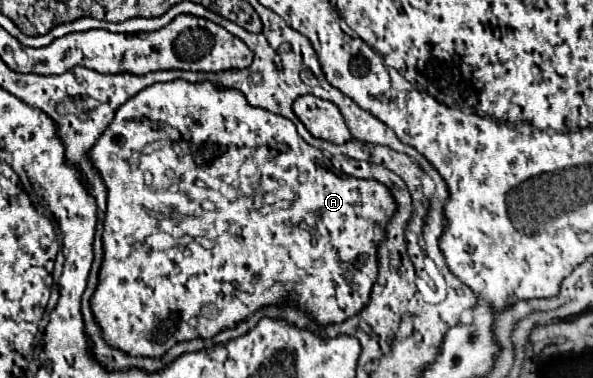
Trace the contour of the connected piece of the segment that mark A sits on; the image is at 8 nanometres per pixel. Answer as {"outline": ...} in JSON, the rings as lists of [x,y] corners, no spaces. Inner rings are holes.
{"outline":[[[174,80],[152,84],[118,108],[114,120],[90,148],[88,158],[98,170],[108,192],[108,208],[102,234],[104,258],[98,272],[98,286],[90,298],[92,314],[108,346],[122,350],[128,356],[162,358],[174,344],[194,340],[198,336],[210,340],[218,332],[238,326],[264,306],[282,306],[294,302],[318,326],[340,324],[368,306],[372,284],[378,278],[378,248],[386,238],[386,226],[390,218],[398,210],[396,198],[378,180],[336,176],[330,172],[322,162],[322,159],[326,159],[322,151],[306,144],[298,136],[292,120],[266,112],[264,108],[250,106],[242,92],[236,88],[220,88],[210,80]],[[168,126],[180,132],[183,162],[192,161],[190,163],[193,165],[189,168],[200,172],[190,174],[196,178],[190,180],[192,186],[184,186],[188,192],[182,192],[186,195],[183,196],[183,204],[180,200],[180,206],[178,202],[172,204],[168,200],[170,192],[166,194],[162,186],[162,192],[154,192],[154,188],[144,184],[144,160],[140,160],[138,168],[132,168],[130,164],[132,154],[142,150],[146,144],[168,140]],[[272,142],[284,142],[290,152],[274,150]],[[203,144],[217,144],[222,150],[214,160],[200,166],[195,163],[190,151]],[[248,188],[258,192],[254,196],[254,206],[248,204],[252,202],[252,194],[248,194],[252,190]],[[152,232],[214,238],[216,246],[198,248],[198,244],[192,241],[187,248],[179,246],[168,250],[153,250],[144,244],[144,238]],[[348,270],[354,270],[352,280],[348,280],[344,274]],[[190,318],[198,320],[194,328],[190,326]]]}

